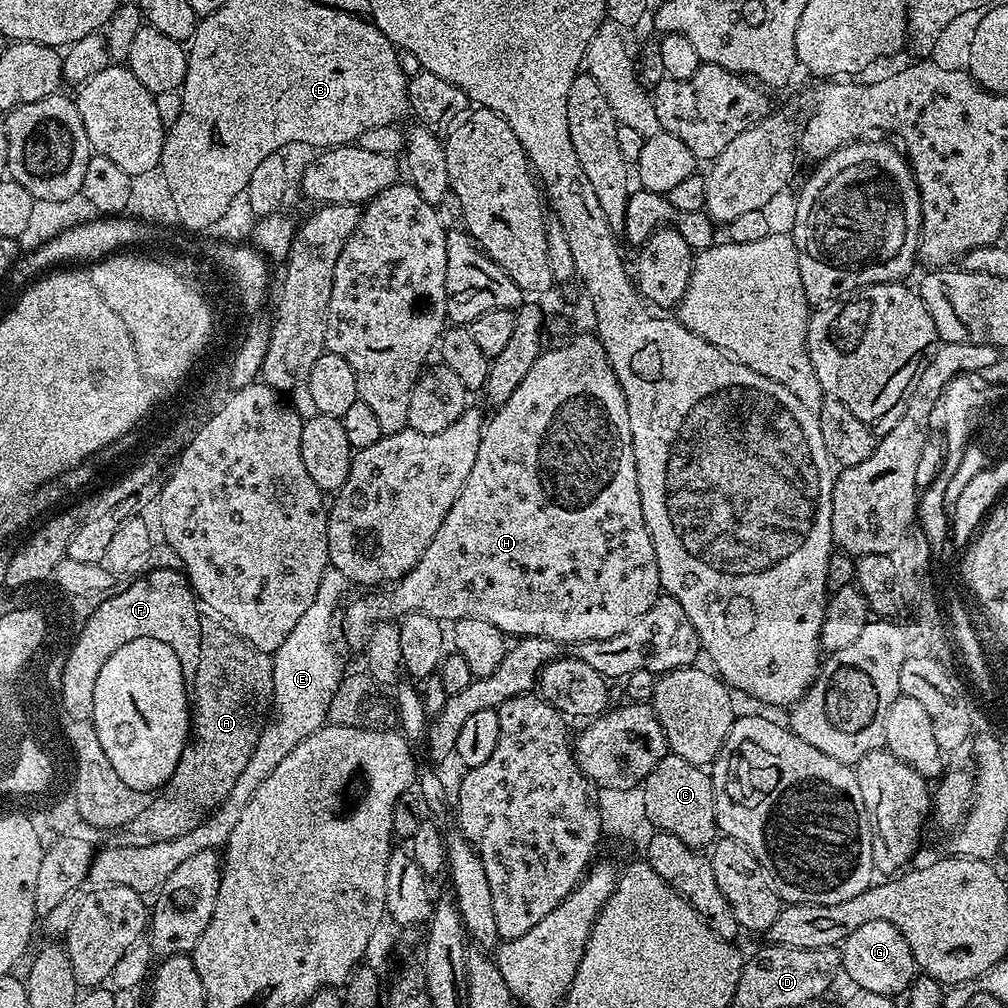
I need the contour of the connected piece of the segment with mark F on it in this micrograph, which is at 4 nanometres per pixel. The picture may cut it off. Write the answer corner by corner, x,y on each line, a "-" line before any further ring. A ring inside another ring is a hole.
154,570
145,571
143,575
133,584
126,585
121,592
113,591
99,601
104,608
104,624
108,622
110,634
122,634
122,640
158,638
158,642
166,642
166,646
170,646
170,650
174,650
174,654
178,656
185,681
191,682
198,669
202,635
202,608
196,599
196,593
192,591
192,585
183,571

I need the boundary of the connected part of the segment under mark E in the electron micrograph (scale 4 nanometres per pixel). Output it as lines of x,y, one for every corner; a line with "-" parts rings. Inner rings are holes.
329,566
322,574
322,582
318,582
318,594
314,594
314,602
310,602
302,622
298,622
298,626
290,630
286,642
282,642
282,646
278,646
272,656
273,696
270,719
261,730
246,768
225,800
201,825
177,839
140,847
114,844
111,845
112,848
106,848
101,853
99,851
93,857
89,872
89,881
95,887
128,886
140,895
150,894
157,891
187,858
192,858
202,850
218,850
227,845
230,834
242,818
242,813
258,786
270,774
274,774
274,770
278,770
278,762
282,762
282,758
286,758
286,754
290,754
290,750
294,750
298,742
324,727
327,721
330,700
338,690
346,668
340,661
339,650
336,649
336,632
338,636
338,617
341,615
348,588
350,589
350,581
338,569

